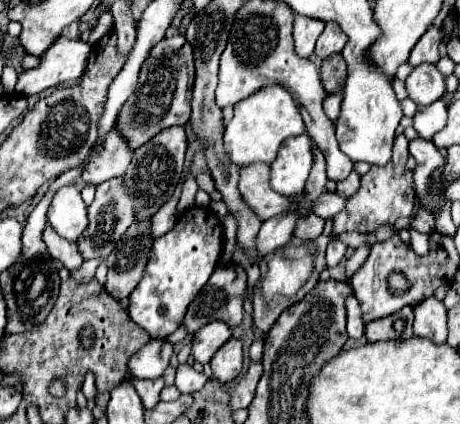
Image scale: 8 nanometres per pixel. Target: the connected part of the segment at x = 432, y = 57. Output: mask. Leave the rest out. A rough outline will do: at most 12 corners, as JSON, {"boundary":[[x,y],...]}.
{"boundary":[[431,26],[411,50],[409,64],[439,62],[441,32]]}

